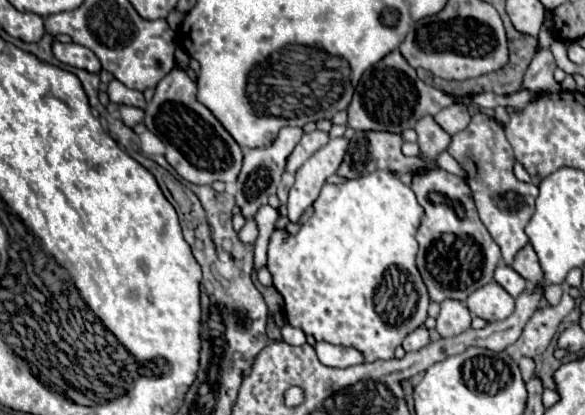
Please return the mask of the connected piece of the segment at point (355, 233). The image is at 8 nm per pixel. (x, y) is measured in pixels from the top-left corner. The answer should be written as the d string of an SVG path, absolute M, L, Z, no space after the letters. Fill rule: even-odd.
M376 171L340 185L324 185L314 201L312 217L296 235L274 229L270 237L268 269L274 277L274 287L284 297L288 323L312 335L316 341L354 347L364 353L366 361L392 359L402 339L428 317L428 291L414 263L418 253L416 231L422 211L414 191L390 171Z

